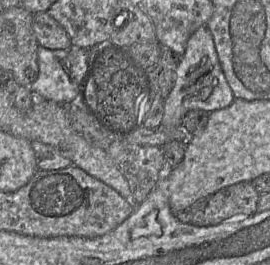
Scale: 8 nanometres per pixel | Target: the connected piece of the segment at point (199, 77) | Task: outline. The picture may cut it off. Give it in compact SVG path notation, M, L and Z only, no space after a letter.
M207 26L199 27L188 39L184 54L176 70L176 81L164 99L164 116L161 126L174 131L182 126L184 115L190 110L211 113L228 107L235 97L222 71L211 32Z

